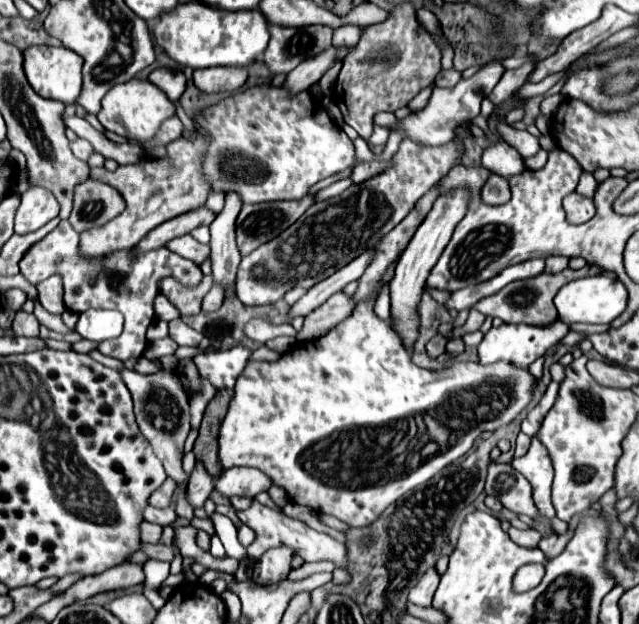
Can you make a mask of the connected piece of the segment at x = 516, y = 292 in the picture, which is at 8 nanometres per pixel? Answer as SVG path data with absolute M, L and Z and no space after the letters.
M585 265L583 269L579 271L573 271L573 269L565 269L561 273L555 273L555 275L549 275L549 273L541 273L533 279L525 279L525 281L513 281L511 285L503 287L499 293L495 295L489 295L481 301L477 301L473 307L477 311L481 311L483 315L489 315L489 317L499 317L503 319L505 323L527 323L527 325L549 325L553 321L557 321L557 309L553 305L553 297L557 295L557 291L567 285L569 281L573 279L581 279L581 277L589 277L589 275L597 275L601 273L601 267L595 267L595 265Z

